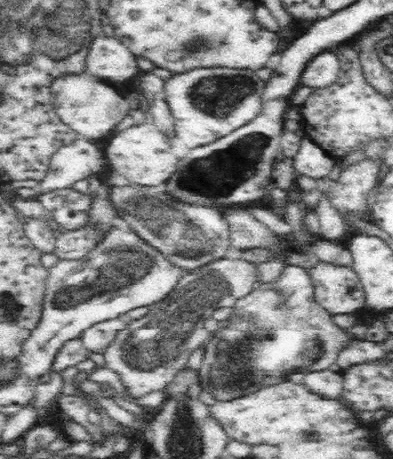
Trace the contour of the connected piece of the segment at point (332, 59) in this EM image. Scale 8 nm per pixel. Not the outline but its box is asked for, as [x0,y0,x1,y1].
[299,51,341,88]

